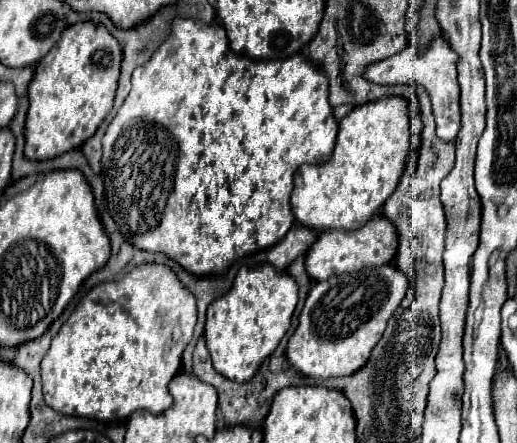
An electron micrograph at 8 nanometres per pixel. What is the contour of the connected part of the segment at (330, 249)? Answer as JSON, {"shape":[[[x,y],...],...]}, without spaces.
{"shape":[[[377,215],[357,231],[343,231],[343,229],[323,231],[313,243],[313,249],[309,249],[309,253],[305,255],[305,267],[315,281],[325,281],[331,275],[353,273],[363,267],[387,265],[395,259],[397,247],[399,247],[399,235],[395,225],[387,217]]]}

